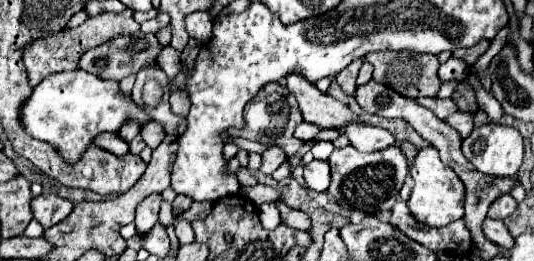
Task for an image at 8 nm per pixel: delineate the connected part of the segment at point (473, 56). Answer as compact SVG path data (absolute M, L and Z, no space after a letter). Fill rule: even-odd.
M482 40L482 42L476 44L474 48L456 48L456 50L452 52L452 56L464 60L464 62L470 64L470 68L472 68L472 66L476 64L476 60L488 50L488 46L490 46L490 42L488 42L488 40Z

